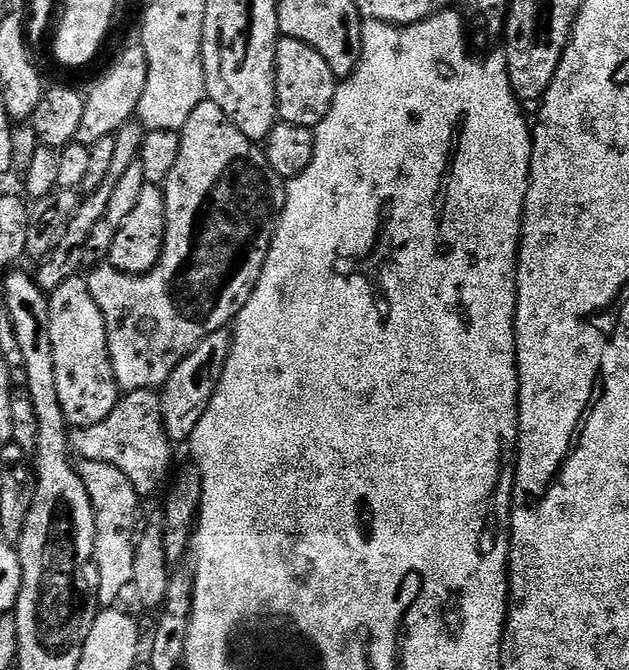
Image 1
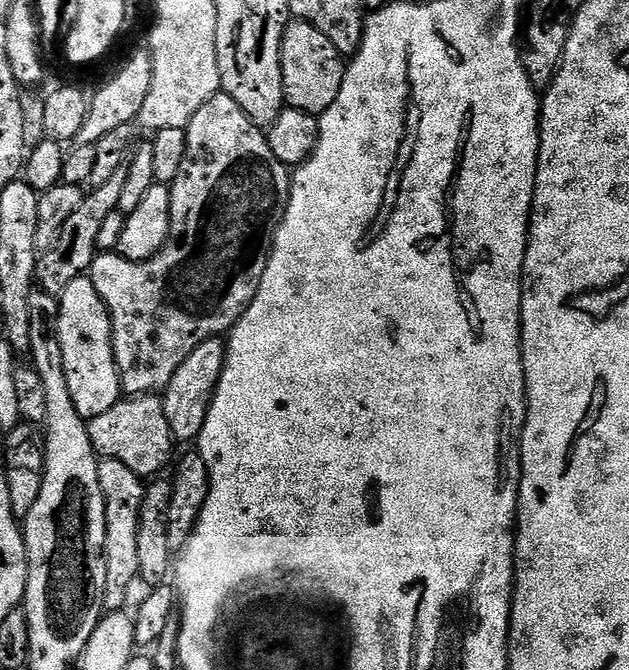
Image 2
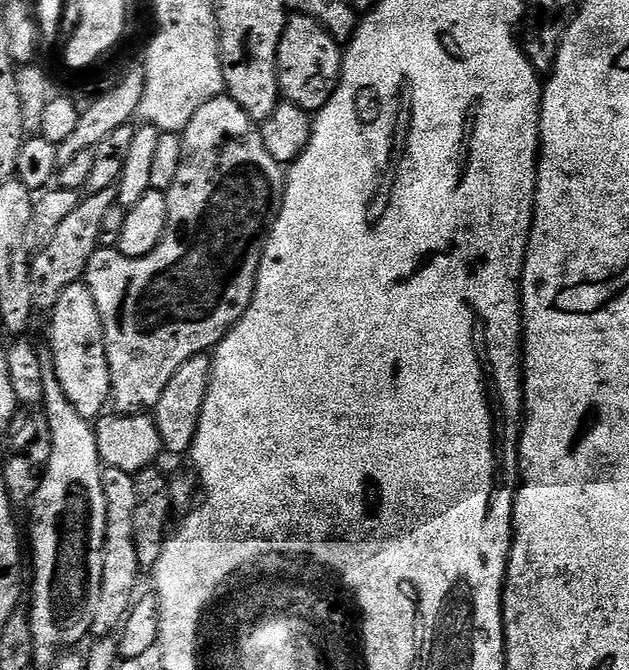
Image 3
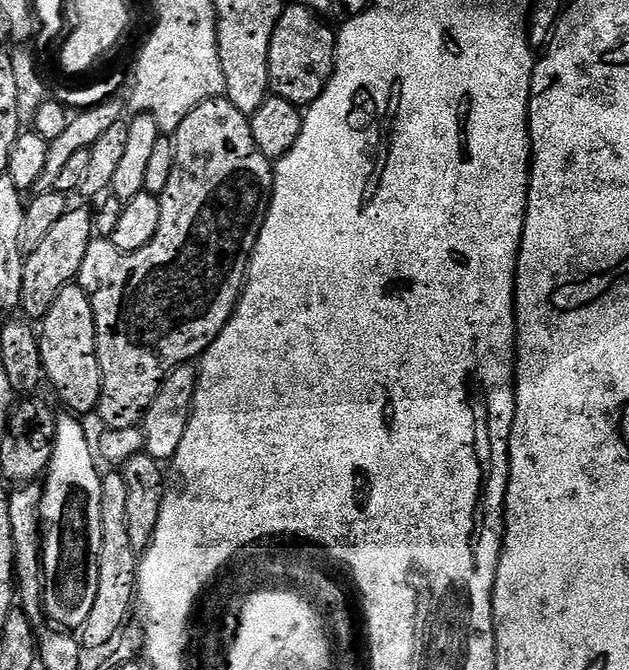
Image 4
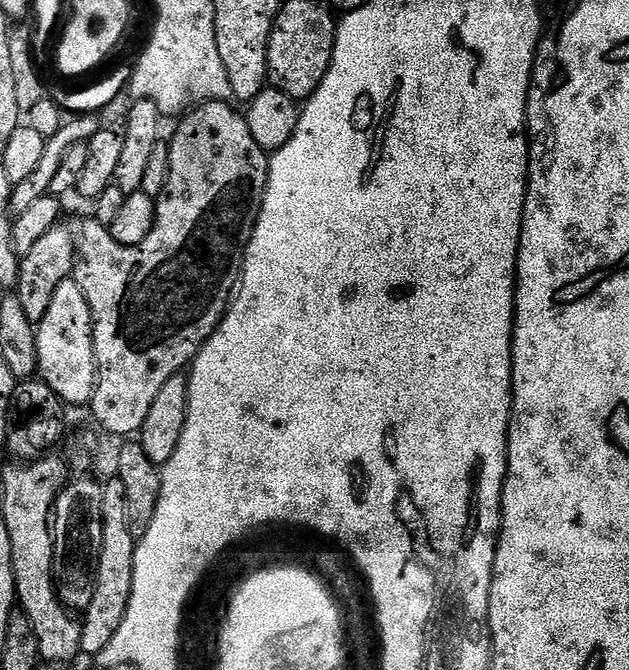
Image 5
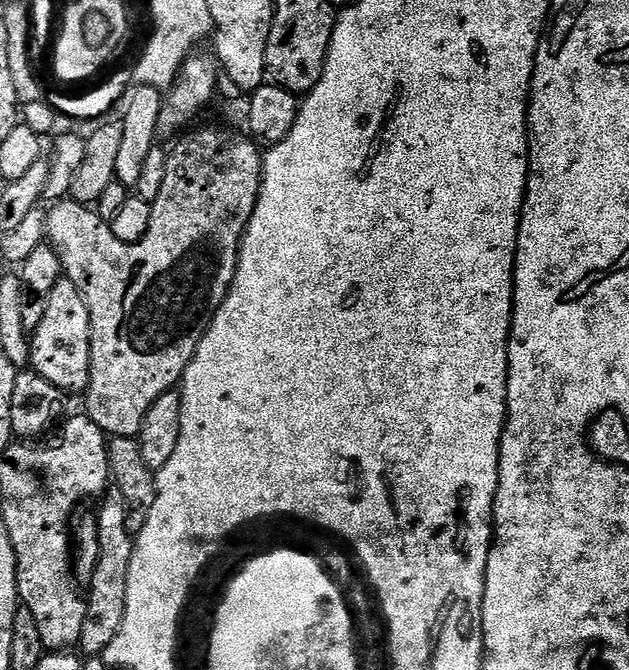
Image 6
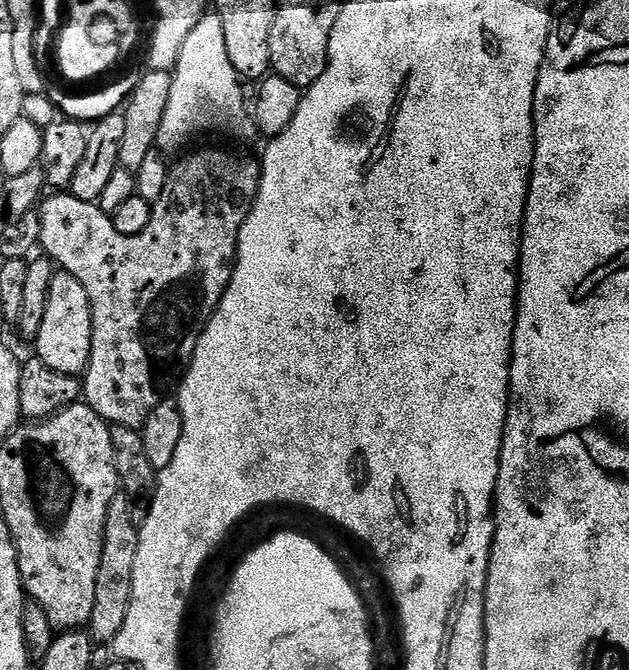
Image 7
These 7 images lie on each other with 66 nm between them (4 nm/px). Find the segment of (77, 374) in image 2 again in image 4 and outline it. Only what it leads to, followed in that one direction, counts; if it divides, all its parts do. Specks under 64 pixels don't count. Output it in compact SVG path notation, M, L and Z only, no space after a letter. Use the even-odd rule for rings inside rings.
M68 283L57 294L49 312L39 325L38 337L41 358L44 363L44 375L47 383L52 383L57 398L68 407L65 409L72 414L81 414L80 412L95 413L96 404L100 400L100 367L98 366L98 354L96 353L96 327L94 326L94 314L88 296L82 291L79 283Z

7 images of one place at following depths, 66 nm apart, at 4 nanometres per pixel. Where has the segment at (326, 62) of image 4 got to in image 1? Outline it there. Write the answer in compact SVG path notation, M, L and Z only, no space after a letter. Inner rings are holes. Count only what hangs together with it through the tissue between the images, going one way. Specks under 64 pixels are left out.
M284 36L276 55L276 75L279 119L285 124L301 124L304 128L315 129L334 106L338 73L311 45L293 36Z

